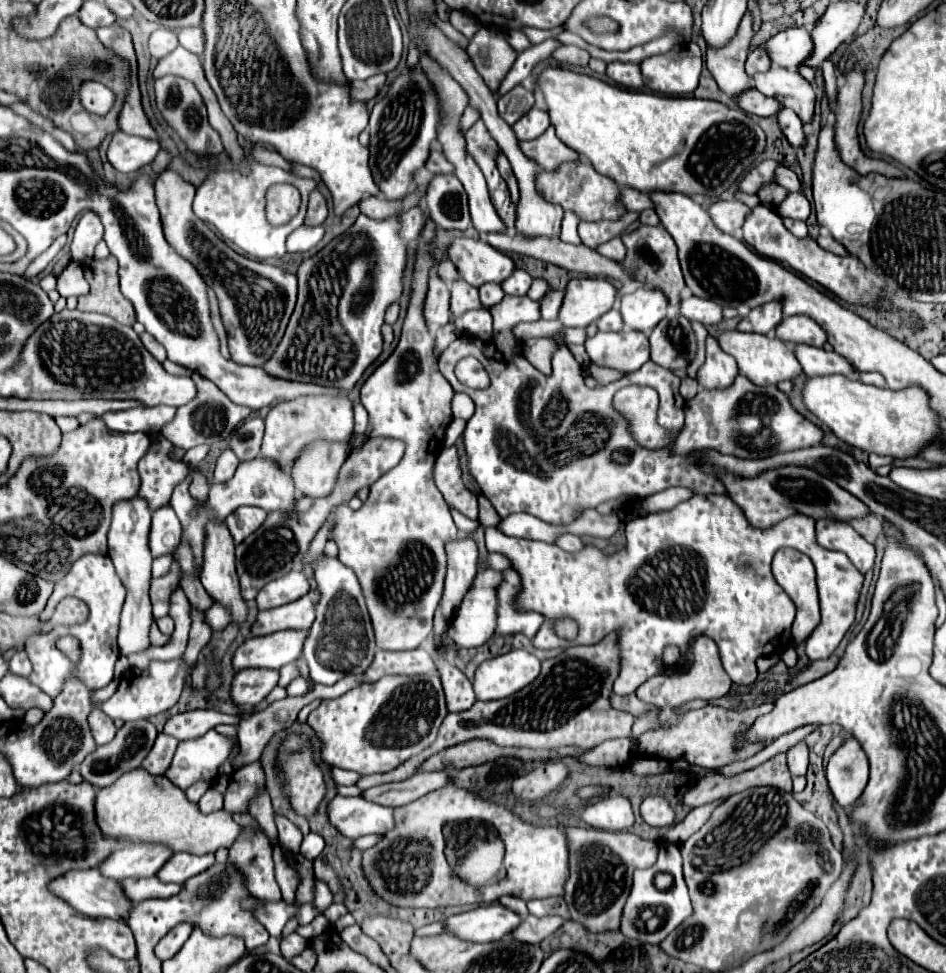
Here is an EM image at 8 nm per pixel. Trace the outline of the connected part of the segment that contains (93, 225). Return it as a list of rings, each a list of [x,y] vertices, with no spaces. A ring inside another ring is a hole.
[[[86,212],[74,230],[74,240],[72,240],[72,260],[82,264],[88,258],[92,258],[94,248],[98,246],[98,242],[104,236],[104,228],[98,216],[94,216],[94,212]]]

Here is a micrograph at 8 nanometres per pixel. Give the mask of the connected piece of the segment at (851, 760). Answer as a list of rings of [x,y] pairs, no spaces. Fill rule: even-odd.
[[[848,738],[830,756],[826,778],[836,802],[846,808],[860,798],[868,784],[868,756],[856,738]]]

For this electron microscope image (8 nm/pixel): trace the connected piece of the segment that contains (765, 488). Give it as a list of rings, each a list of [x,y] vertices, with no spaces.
[[[776,468],[774,472],[764,472],[764,476],[758,476],[754,480],[730,480],[730,476],[726,476],[726,488],[730,492],[730,498],[742,508],[748,522],[754,528],[762,530],[794,514],[804,514],[814,520],[836,518],[844,522],[850,522],[856,516],[870,514],[870,508],[862,504],[856,496],[850,496],[850,492],[846,492],[844,488],[832,484],[830,478],[824,478],[808,468]]]

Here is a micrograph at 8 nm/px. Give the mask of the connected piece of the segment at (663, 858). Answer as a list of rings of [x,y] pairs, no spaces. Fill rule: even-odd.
[[[660,842],[658,862],[648,870],[634,872],[632,892],[628,896],[628,902],[626,902],[626,908],[622,914],[622,932],[640,942],[660,944],[668,936],[668,932],[672,932],[678,924],[682,924],[690,914],[692,914],[692,904],[690,904],[690,896],[688,896],[688,886],[682,876],[680,848],[674,848],[674,844]],[[660,872],[666,872],[672,876],[672,886],[666,890],[658,890],[654,884],[654,878]]]

